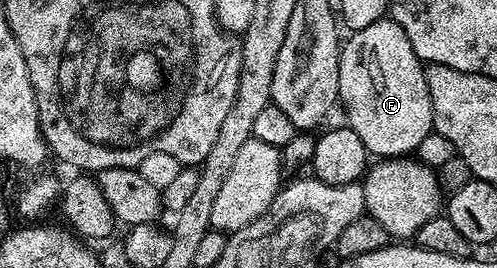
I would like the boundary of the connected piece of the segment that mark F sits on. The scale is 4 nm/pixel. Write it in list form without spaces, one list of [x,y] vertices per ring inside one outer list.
[[[385,17],[376,21],[367,28],[353,32],[349,36],[350,40],[343,42],[340,47],[338,56],[338,64],[340,65],[340,73],[338,74],[338,98],[340,107],[346,110],[345,122],[356,133],[356,137],[360,137],[360,141],[364,141],[367,152],[374,157],[406,157],[414,153],[424,137],[434,131],[434,110],[432,109],[432,97],[428,89],[428,81],[426,80],[426,67],[421,59],[412,49],[412,41],[408,41],[408,37],[404,33],[404,29],[400,29],[400,25],[395,23],[393,19]]]

